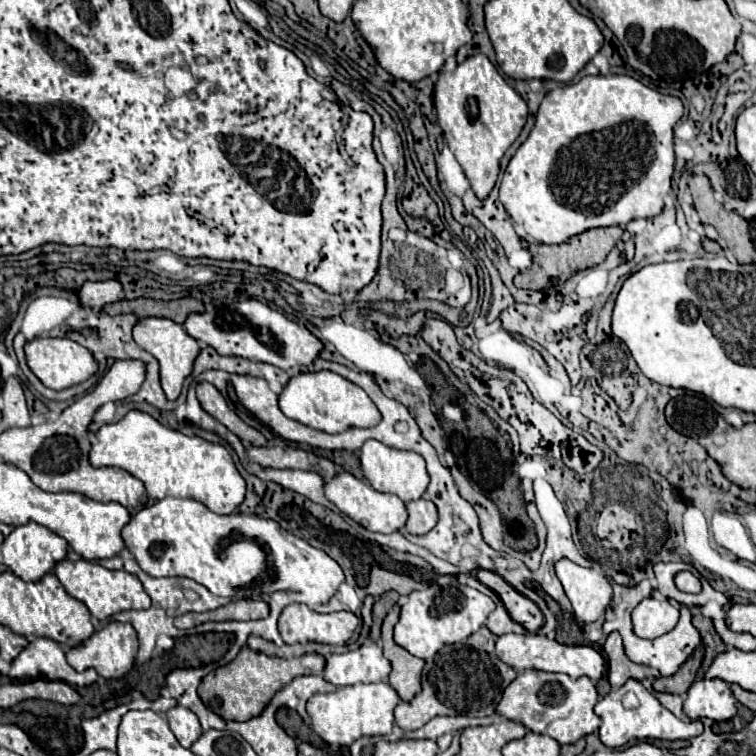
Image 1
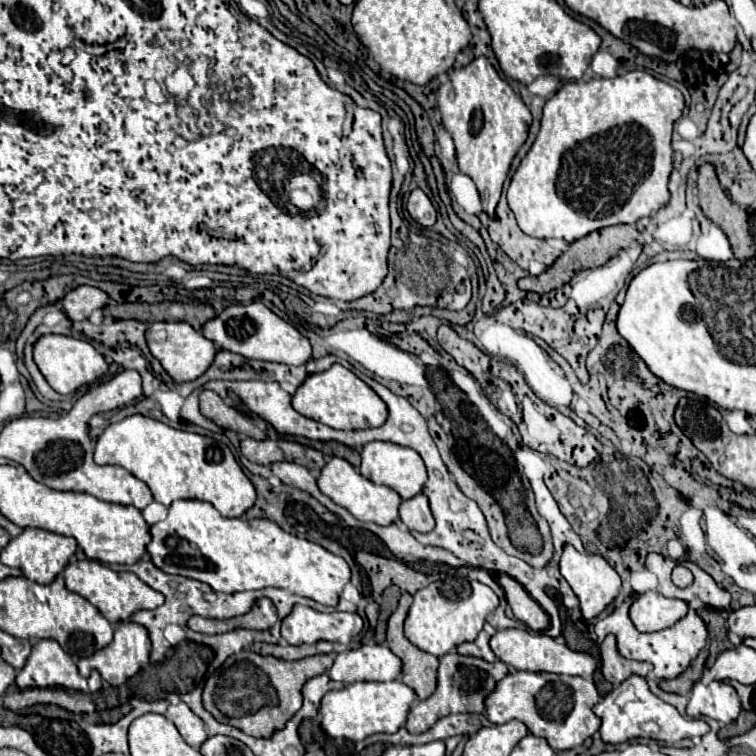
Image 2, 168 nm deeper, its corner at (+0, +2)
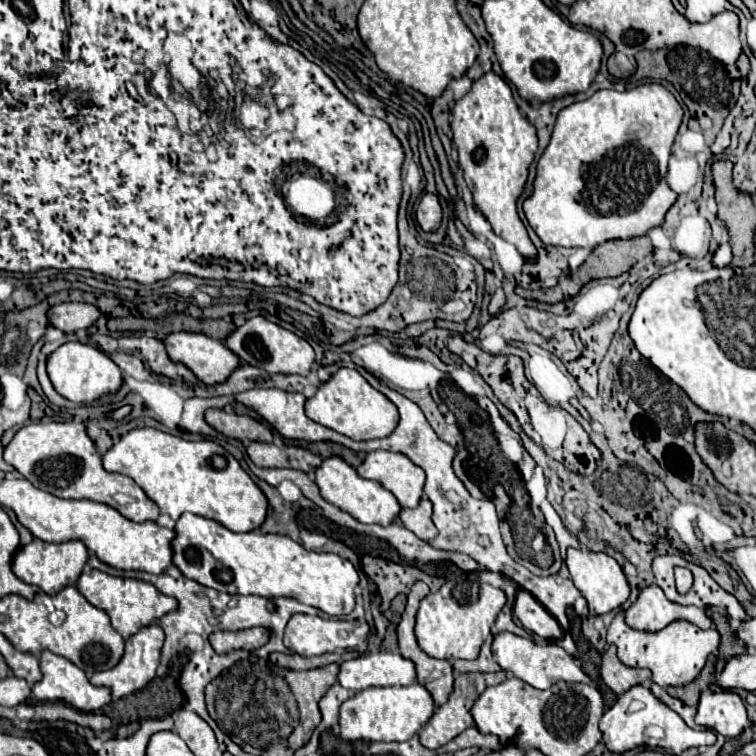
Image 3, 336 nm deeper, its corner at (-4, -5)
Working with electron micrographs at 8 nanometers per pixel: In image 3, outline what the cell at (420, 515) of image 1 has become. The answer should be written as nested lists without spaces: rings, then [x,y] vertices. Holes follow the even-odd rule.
[[[427,496],[421,498],[417,508],[401,510],[399,518],[401,518],[403,526],[409,528],[421,540],[433,540],[437,536],[437,528],[435,528],[433,520],[431,520],[431,502],[429,502]]]

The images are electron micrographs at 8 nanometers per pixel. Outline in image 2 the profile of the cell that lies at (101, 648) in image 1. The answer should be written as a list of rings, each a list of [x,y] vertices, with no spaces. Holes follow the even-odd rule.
[[[133,621],[127,623],[119,623],[115,629],[115,639],[111,641],[111,645],[107,645],[107,649],[101,649],[99,653],[85,657],[79,661],[79,673],[83,677],[89,677],[89,673],[93,669],[97,669],[103,677],[103,681],[107,681],[109,685],[117,687],[123,685],[127,679],[131,679],[143,665],[149,663],[149,651],[151,651],[151,639],[149,639],[149,631]]]

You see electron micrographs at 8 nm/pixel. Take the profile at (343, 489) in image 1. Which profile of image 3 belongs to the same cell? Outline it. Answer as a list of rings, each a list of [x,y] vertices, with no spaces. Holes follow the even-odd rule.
[[[331,456],[331,458],[325,458],[323,464],[317,468],[315,472],[315,482],[321,490],[321,496],[331,502],[333,506],[337,506],[339,510],[355,516],[355,520],[363,522],[363,524],[379,524],[379,526],[387,526],[391,524],[397,516],[399,516],[399,502],[397,498],[385,490],[379,482],[375,480],[367,480],[367,478],[361,478],[357,474],[357,470],[353,466],[349,466],[343,458],[339,456]]]

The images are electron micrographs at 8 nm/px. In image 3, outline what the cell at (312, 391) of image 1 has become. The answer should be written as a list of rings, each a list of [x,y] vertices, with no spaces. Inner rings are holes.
[[[341,368],[327,382],[323,382],[317,394],[305,402],[305,414],[313,422],[327,426],[339,434],[345,434],[353,440],[385,438],[395,430],[399,422],[395,404],[379,390],[375,390],[357,370],[351,368]]]

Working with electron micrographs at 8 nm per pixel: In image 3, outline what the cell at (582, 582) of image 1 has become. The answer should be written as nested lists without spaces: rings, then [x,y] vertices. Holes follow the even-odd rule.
[[[569,548],[567,550],[567,568],[571,572],[571,580],[575,584],[575,588],[583,594],[583,598],[589,604],[589,614],[591,616],[601,616],[607,614],[615,608],[619,608],[621,604],[625,604],[625,600],[629,598],[629,584],[627,578],[621,570],[621,566],[607,554],[603,552],[591,552],[591,550],[575,550]]]

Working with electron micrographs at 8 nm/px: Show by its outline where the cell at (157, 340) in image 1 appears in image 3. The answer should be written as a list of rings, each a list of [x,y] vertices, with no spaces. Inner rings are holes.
[[[175,332],[163,340],[175,364],[185,364],[203,384],[225,382],[239,366],[239,358],[219,340],[197,332]]]

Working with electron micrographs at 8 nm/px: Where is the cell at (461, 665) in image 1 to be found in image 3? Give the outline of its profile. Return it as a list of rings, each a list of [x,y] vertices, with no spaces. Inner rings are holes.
[[[467,672],[467,674],[457,674],[455,676],[455,684],[453,684],[453,692],[447,700],[447,704],[439,706],[433,716],[427,720],[427,724],[419,730],[419,742],[425,746],[425,748],[431,748],[431,750],[437,750],[439,746],[447,744],[451,738],[455,738],[457,734],[461,734],[465,728],[469,728],[473,724],[473,716],[471,716],[471,708],[475,704],[475,700],[483,694],[483,690],[491,684],[501,684],[505,680],[505,672],[495,672],[495,674],[485,674],[485,672]]]

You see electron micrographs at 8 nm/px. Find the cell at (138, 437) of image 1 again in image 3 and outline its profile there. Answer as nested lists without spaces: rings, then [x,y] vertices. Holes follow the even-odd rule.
[[[135,428],[103,454],[103,468],[107,472],[131,476],[161,512],[169,514],[173,520],[183,512],[193,512],[211,518],[233,532],[249,532],[257,530],[267,514],[265,494],[239,462],[213,440],[189,442],[155,428]],[[215,456],[223,456],[227,466],[215,468],[211,462]]]

